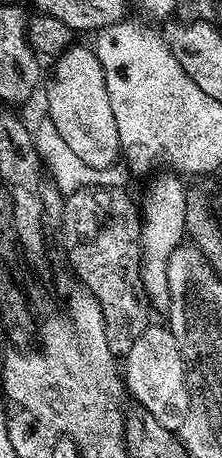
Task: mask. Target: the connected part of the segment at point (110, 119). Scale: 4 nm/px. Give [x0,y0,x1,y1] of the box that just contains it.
[45,45,121,169]

